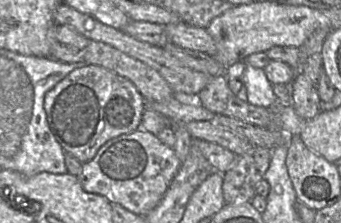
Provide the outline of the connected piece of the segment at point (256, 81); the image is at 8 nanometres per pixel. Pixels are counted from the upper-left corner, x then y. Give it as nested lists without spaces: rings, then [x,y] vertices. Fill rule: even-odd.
[[[245,61],[233,64],[227,69],[226,76],[229,78],[242,77],[248,103],[261,107],[275,104],[277,98],[273,92],[273,85],[267,79],[264,70],[246,64]]]

